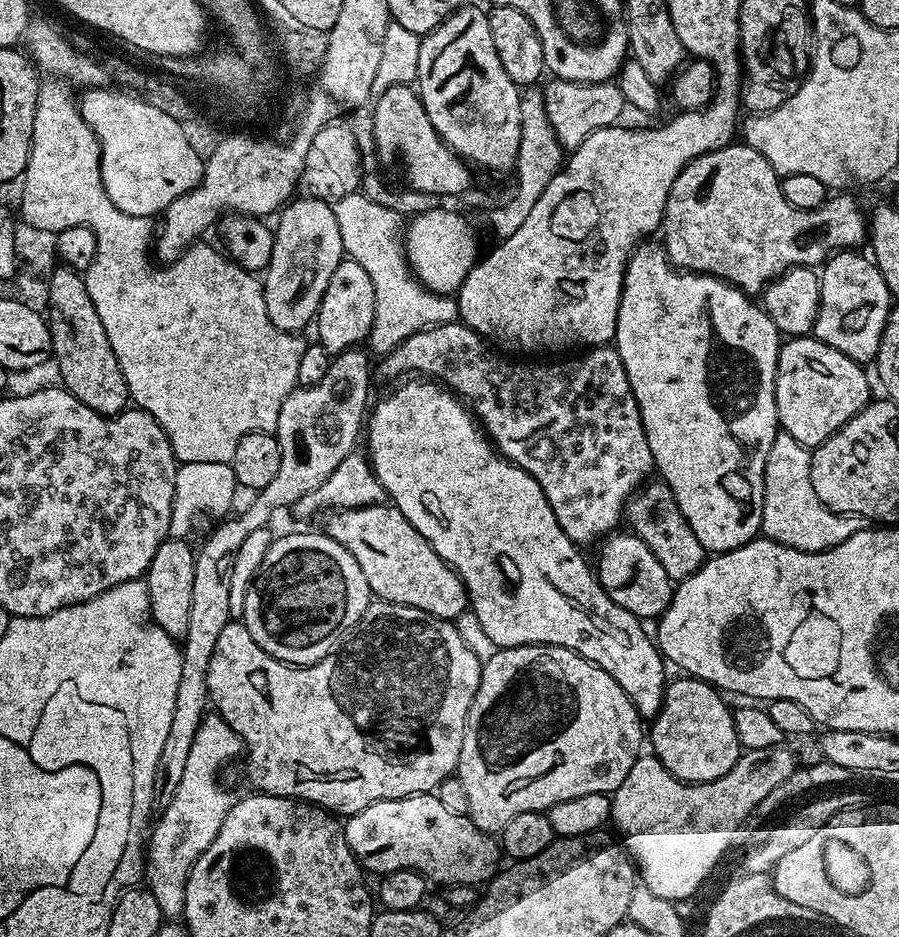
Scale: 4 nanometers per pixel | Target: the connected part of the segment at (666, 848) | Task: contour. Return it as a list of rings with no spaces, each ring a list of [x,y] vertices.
[[[788,746],[770,750],[747,750],[737,760],[736,765],[722,778],[709,780],[707,784],[689,784],[678,780],[662,766],[655,754],[641,754],[634,762],[626,782],[618,786],[612,796],[612,819],[618,831],[624,835],[622,841],[629,857],[634,861],[643,887],[649,888],[658,898],[681,902],[692,896],[704,884],[704,879],[716,868],[716,863],[724,856],[724,851],[732,844],[732,835],[739,824],[743,825],[753,810],[790,774],[795,772],[798,761]]]

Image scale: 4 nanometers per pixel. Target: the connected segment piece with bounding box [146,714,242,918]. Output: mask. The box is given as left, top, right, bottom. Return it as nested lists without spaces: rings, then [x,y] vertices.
[[[219,714],[205,715],[197,733],[194,734],[193,745],[190,748],[190,758],[186,758],[186,770],[182,774],[182,782],[178,782],[178,790],[172,801],[167,804],[159,813],[160,821],[156,829],[151,829],[150,843],[146,848],[146,856],[149,856],[148,868],[146,864],[146,887],[154,894],[154,902],[158,902],[161,913],[168,918],[176,918],[183,913],[184,899],[186,898],[186,882],[196,859],[204,853],[214,842],[226,814],[232,809],[234,796],[231,796],[226,789],[220,785],[220,771],[242,752],[242,745],[239,734],[221,718]]]

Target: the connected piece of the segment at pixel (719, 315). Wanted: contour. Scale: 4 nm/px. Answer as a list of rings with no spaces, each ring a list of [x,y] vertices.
[[[641,242],[636,245],[636,251],[632,253],[632,257],[628,260],[628,269],[624,271],[624,289],[620,295],[620,305],[618,306],[618,318],[616,319],[616,339],[614,347],[616,352],[622,358],[622,366],[626,370],[626,378],[630,382],[630,390],[634,394],[636,404],[640,407],[640,417],[642,418],[642,426],[646,430],[646,438],[650,442],[650,454],[654,457],[654,468],[657,473],[664,472],[662,476],[663,483],[671,488],[674,498],[680,503],[682,514],[686,518],[686,522],[690,526],[690,530],[694,530],[694,534],[698,538],[698,542],[702,542],[705,553],[719,554],[722,552],[732,552],[741,544],[748,544],[760,532],[760,502],[762,499],[762,473],[766,466],[766,458],[768,457],[768,447],[774,442],[778,431],[778,421],[776,418],[776,367],[778,366],[778,354],[782,343],[782,334],[774,326],[774,322],[768,317],[767,312],[759,303],[751,304],[749,297],[741,292],[726,280],[719,280],[716,276],[706,276],[689,272],[687,270],[677,270],[672,261],[668,259],[668,253],[664,251],[663,243],[648,244],[652,242]]]

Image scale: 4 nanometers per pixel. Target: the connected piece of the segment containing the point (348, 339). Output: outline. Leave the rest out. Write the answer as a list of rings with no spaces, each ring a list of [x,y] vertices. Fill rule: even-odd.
[[[345,258],[330,274],[330,282],[320,299],[314,329],[320,344],[330,354],[337,354],[363,345],[372,331],[375,310],[375,290],[370,275],[357,261]]]

